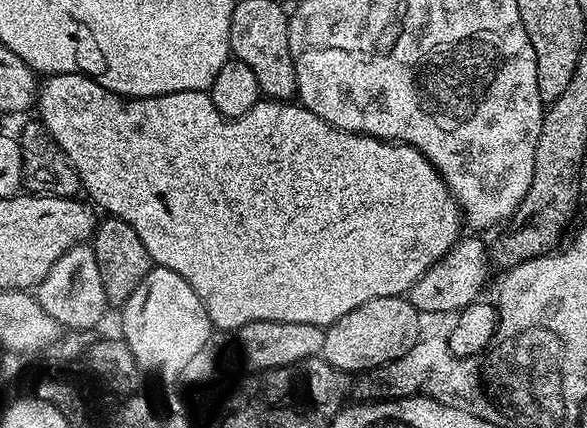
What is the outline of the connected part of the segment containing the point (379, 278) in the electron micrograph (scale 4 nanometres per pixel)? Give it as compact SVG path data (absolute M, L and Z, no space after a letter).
M59 72L46 75L44 79L40 81L35 101L35 112L41 115L38 116L40 123L45 125L45 129L51 134L53 141L64 150L65 156L71 162L71 166L77 171L77 177L81 180L84 195L89 195L90 198L88 197L88 199L92 201L98 209L101 207L103 210L102 213L127 222L131 226L131 230L135 230L139 234L143 246L147 246L147 254L152 258L156 267L175 270L175 274L179 274L179 278L186 280L195 290L195 294L199 294L199 298L203 302L207 314L213 319L213 323L218 329L233 328L233 330L239 330L247 322L255 322L256 320L303 322L304 324L320 324L322 326L334 324L347 314L351 314L351 310L363 306L365 302L371 302L373 298L405 296L409 289L413 287L416 280L420 278L428 268L433 267L438 260L444 258L450 248L457 243L459 237L462 235L461 228L463 229L463 217L461 209L457 207L457 200L450 194L449 187L445 184L445 179L437 173L432 162L430 162L418 148L413 148L410 144L376 140L374 136L361 136L357 132L344 132L338 128L333 128L327 122L320 120L315 114L311 114L311 110L307 110L300 102L286 102L284 100L263 98L252 110L247 114L243 114L238 120L226 120L224 116L219 114L219 110L215 110L208 91L196 92L195 90L187 90L186 92L163 94L162 96L126 98L115 94L111 90L107 90L103 86L99 86L99 82L95 82L90 76L84 76L81 72Z

